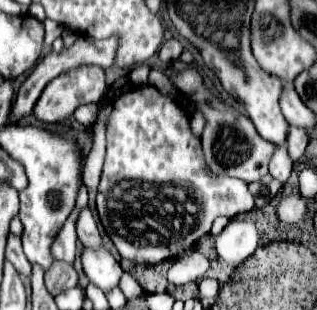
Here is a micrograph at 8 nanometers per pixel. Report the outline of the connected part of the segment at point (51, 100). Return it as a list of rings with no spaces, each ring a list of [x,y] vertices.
[[[86,65],[86,67],[76,67],[76,69],[70,69],[66,71],[64,75],[52,79],[40,99],[36,101],[36,107],[34,107],[34,115],[44,121],[44,123],[60,123],[64,119],[68,119],[76,107],[80,105],[86,105],[86,103],[98,103],[102,97],[106,95],[106,77],[104,77],[104,69],[102,67],[96,67],[96,65]]]

